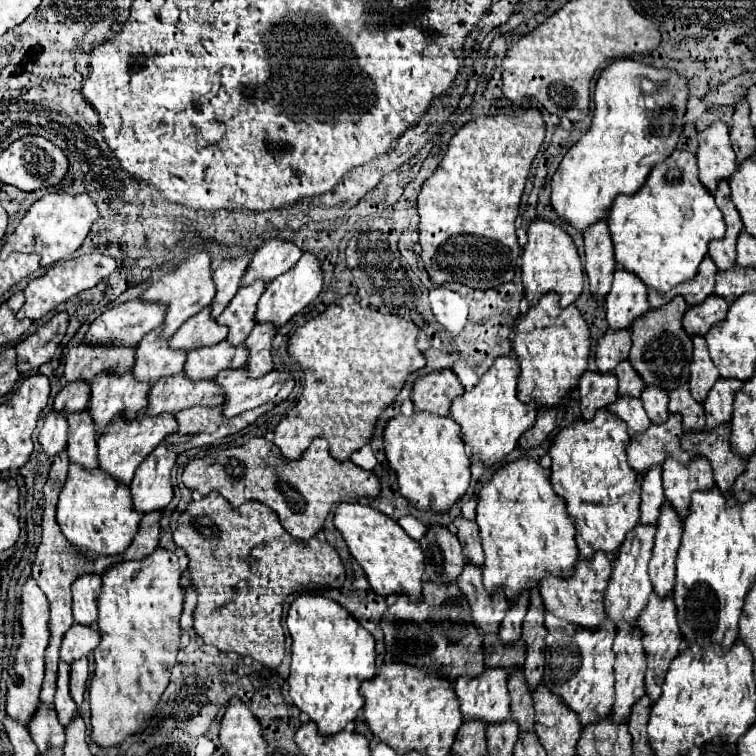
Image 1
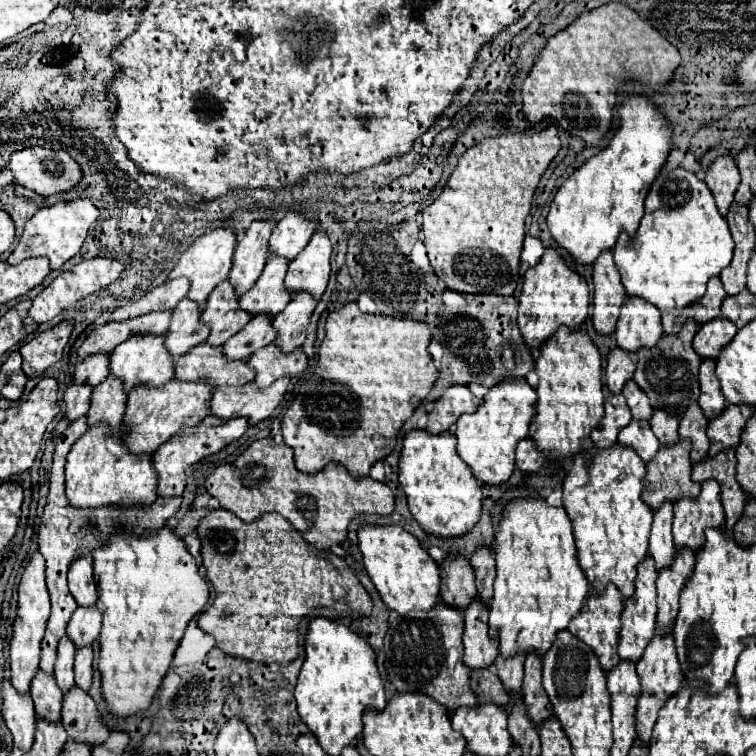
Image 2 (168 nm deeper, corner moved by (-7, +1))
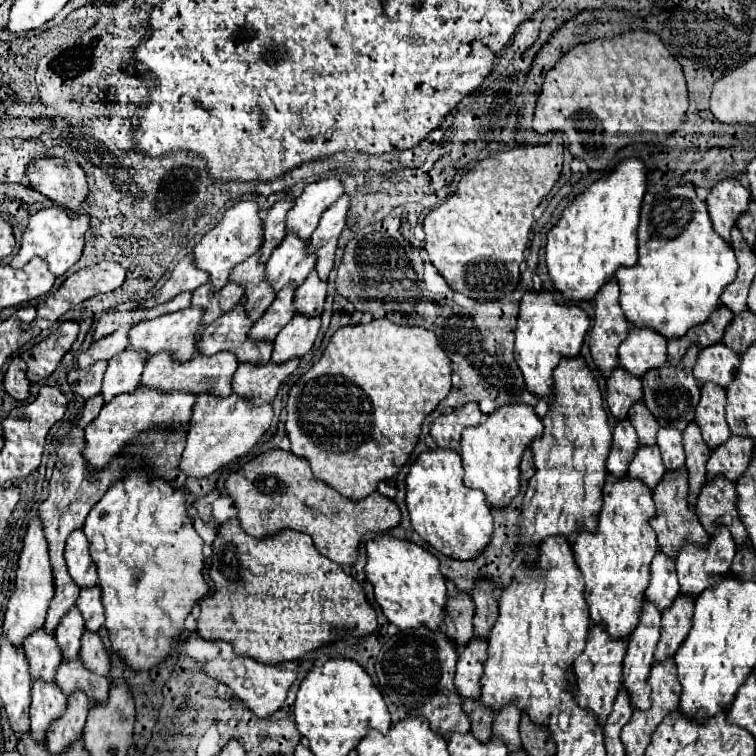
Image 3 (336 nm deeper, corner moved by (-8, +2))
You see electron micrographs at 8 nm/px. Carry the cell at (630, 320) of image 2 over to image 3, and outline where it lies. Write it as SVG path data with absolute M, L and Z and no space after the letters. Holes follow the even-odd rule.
M629 329L627 339L619 347L619 363L629 375L641 379L643 373L659 369L659 365L667 363L667 341L663 341L663 337L651 329Z

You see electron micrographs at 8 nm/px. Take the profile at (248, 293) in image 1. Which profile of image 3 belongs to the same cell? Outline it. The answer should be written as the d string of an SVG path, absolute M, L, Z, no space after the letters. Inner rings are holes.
M287 233L267 261L267 279L279 291L287 283L301 285L315 267L315 253L307 253L309 241Z

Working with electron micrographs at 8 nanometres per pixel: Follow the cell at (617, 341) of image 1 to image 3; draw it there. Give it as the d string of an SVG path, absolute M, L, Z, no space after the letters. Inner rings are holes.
M617 367L607 379L607 407L617 421L623 421L631 405L635 405L635 401L641 401L641 397L641 381L627 375L627 371L623 371L621 367Z

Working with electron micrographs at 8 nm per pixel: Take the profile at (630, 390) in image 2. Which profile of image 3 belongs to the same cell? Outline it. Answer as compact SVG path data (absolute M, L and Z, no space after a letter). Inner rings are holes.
M639 401L631 407L629 421L631 421L631 425L635 425L641 445L655 445L655 433L659 429L659 423L653 417L653 413L643 405L643 401Z

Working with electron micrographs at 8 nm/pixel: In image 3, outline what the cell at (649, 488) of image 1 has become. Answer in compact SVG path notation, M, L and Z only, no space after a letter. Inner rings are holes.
M657 553L651 565L651 583L647 587L647 601L653 603L659 611L671 607L675 597L679 595L679 583L675 575L675 559Z

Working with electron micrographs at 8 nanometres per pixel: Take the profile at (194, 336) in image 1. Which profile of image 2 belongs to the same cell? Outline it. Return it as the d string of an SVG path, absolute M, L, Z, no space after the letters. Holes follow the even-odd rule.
M228 280L222 282L210 294L206 308L200 314L200 322L204 322L204 326L210 328L210 346L222 346L230 336L240 332L248 320L250 314L240 310L238 296L234 294L234 288Z

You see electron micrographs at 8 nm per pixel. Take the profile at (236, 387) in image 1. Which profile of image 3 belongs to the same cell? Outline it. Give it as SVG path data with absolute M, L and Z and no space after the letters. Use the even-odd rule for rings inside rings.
M297 313L289 321L289 325L285 325L283 331L275 337L271 359L275 363L283 363L293 357L303 357L313 347L319 327L321 327L319 317L303 317Z

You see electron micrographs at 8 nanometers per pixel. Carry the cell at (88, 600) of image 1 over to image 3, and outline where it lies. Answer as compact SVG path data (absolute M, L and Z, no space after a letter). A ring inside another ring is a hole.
M75 529L67 539L65 547L65 561L69 567L69 575L75 579L79 587L93 587L97 585L97 569L89 555L89 541L83 529Z

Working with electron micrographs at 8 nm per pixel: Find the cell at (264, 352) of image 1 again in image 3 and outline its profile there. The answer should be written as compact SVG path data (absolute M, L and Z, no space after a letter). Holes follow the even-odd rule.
M313 271L295 293L297 313L307 317L319 317L323 313L323 303L327 295L327 281L321 281Z

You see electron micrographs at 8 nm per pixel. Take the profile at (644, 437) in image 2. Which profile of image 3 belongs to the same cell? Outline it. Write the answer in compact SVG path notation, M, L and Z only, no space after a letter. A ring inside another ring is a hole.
M641 445L633 457L633 461L629 463L629 473L631 479L639 479L643 481L649 489L655 491L655 485L659 485L659 481L665 475L661 457L659 457L659 449L657 445L653 447L645 447Z

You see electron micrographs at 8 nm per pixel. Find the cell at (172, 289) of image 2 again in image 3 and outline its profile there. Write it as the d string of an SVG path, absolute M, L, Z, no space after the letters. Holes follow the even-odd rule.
M185 255L177 263L177 267L171 271L171 275L165 281L165 285L161 287L161 291L157 293L157 303L165 303L179 293L193 291L193 289L201 287L203 283L207 283L207 271L195 269L195 265L191 265L191 255Z

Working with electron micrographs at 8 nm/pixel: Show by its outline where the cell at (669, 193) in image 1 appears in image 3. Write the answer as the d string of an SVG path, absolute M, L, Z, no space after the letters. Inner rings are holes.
M671 185L659 191L649 199L649 203L641 209L641 223L639 223L639 263L635 267L625 267L617 271L617 283L621 289L619 305L623 309L625 319L633 327L647 327L655 333L661 333L665 339L679 339L691 327L707 321L711 313L721 305L719 297L723 289L731 285L737 273L737 261L733 249L721 241L715 233L707 205L697 199L693 185Z

